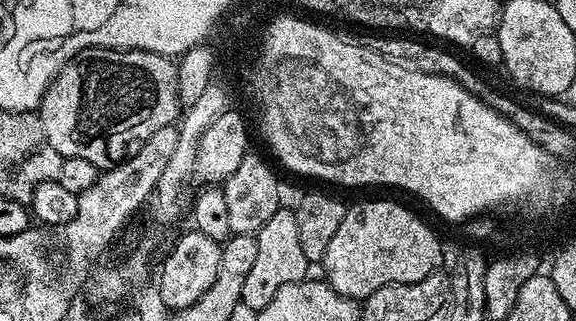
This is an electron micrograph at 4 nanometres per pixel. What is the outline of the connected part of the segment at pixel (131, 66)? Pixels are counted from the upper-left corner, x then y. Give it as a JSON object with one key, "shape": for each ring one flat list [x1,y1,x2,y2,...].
{"shape":[[88,47,84,51,79,51,73,59,68,61,65,67,56,72,56,77,41,97,38,108,42,129,46,129,46,137,50,141,50,145,54,145,54,149,58,149,58,153,63,155,65,159,83,157,97,169,116,167,119,163,123,163,128,156,138,153,138,149,142,149,142,145,146,145,146,141,150,141,150,137,154,137,154,133,158,133,158,129,173,126,177,122,181,111,182,104,178,93,176,63,169,56,150,53,149,51,123,51,122,49,110,49,109,47]]}

